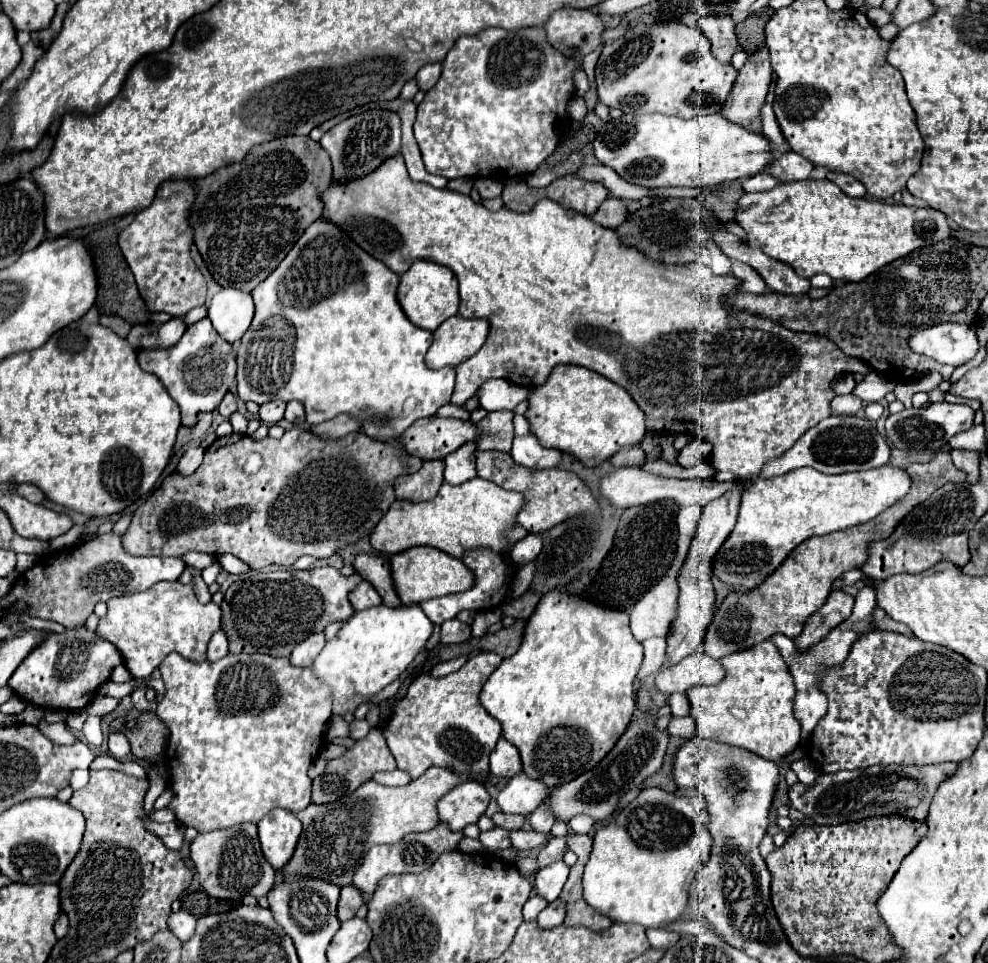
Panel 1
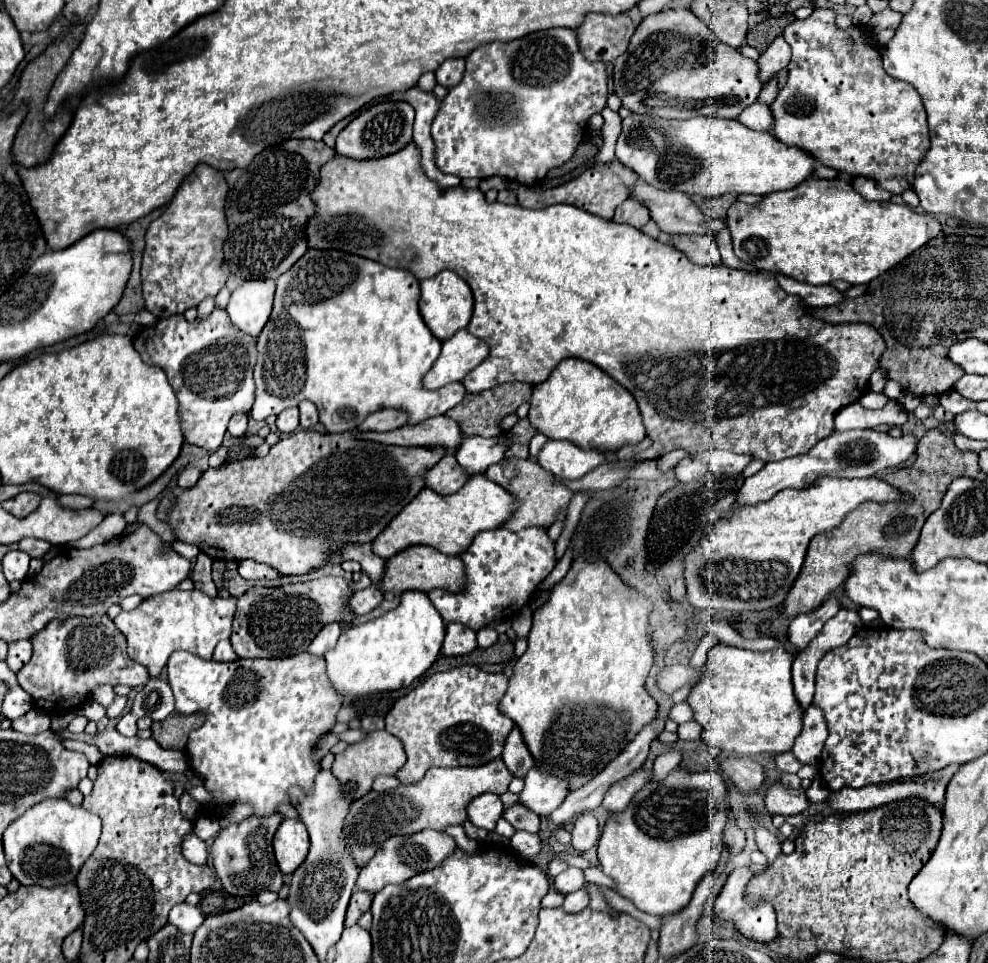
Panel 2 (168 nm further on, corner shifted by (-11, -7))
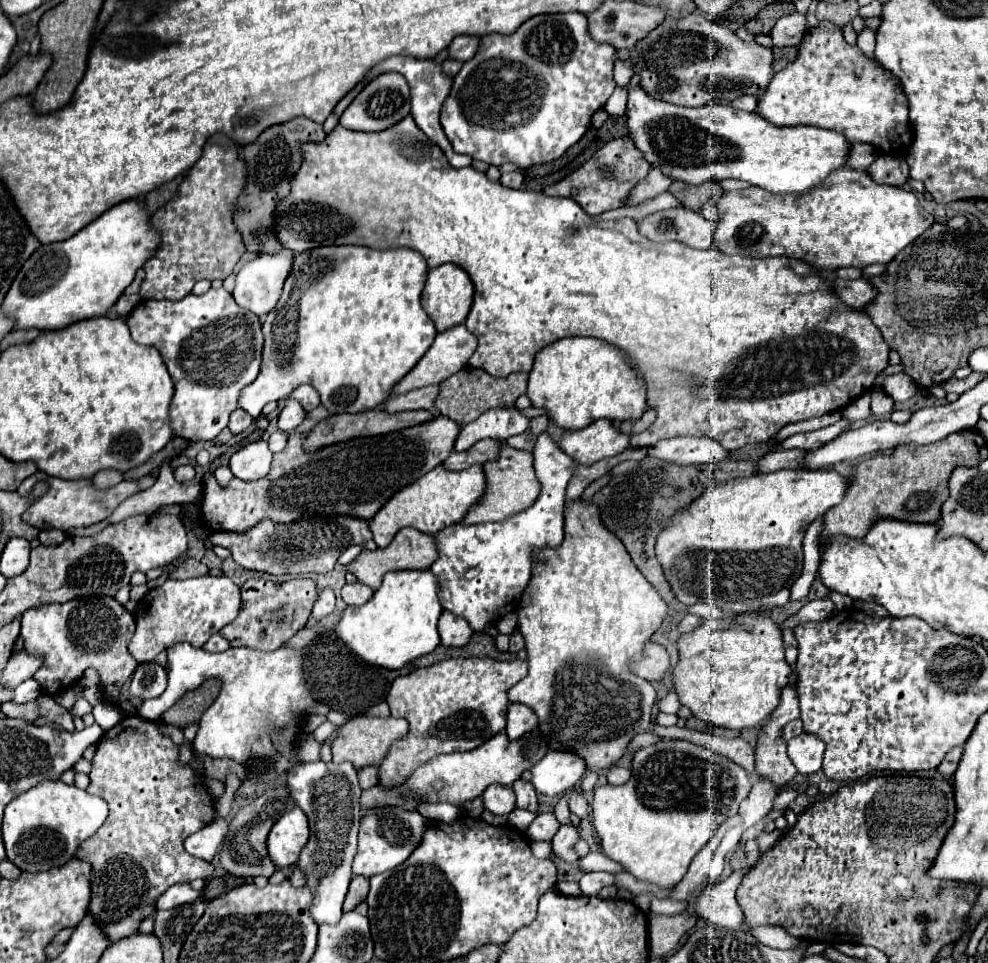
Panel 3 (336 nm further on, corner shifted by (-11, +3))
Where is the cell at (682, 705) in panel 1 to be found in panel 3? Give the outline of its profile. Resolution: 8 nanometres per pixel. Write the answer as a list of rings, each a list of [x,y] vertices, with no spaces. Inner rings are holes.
[[[669,692],[665,698],[661,698],[661,700],[659,700],[659,710],[661,710],[661,712],[677,714],[677,712],[679,712],[679,708],[681,708],[681,704],[679,704],[679,698],[677,698],[677,694],[675,694],[675,692]]]

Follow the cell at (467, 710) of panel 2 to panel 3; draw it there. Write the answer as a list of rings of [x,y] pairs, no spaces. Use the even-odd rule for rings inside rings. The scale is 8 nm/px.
[[[451,658],[437,662],[429,668],[413,670],[407,676],[399,676],[387,694],[387,704],[391,708],[391,714],[399,714],[409,722],[409,734],[395,742],[391,746],[385,760],[379,764],[379,784],[395,786],[401,780],[409,778],[413,770],[427,762],[427,758],[433,758],[435,754],[451,754],[451,752],[467,752],[481,744],[485,744],[489,738],[505,730],[507,720],[507,690],[517,684],[527,674],[527,662],[525,660],[513,660],[513,662],[499,662],[491,658]]]

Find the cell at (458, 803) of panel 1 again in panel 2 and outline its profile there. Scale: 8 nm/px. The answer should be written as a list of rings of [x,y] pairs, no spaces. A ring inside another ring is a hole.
[[[481,794],[467,806],[469,820],[483,830],[493,830],[497,820],[503,816],[503,804],[497,794]]]

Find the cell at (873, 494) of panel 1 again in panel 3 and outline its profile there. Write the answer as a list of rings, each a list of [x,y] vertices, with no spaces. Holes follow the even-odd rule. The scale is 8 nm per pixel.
[[[777,470],[771,474],[735,478],[707,490],[687,510],[673,516],[655,544],[657,560],[677,600],[683,604],[709,602],[725,614],[785,606],[789,602],[789,588],[803,572],[803,538],[807,528],[829,508],[837,506],[849,486],[851,478],[835,470],[807,470],[807,474],[801,470]]]

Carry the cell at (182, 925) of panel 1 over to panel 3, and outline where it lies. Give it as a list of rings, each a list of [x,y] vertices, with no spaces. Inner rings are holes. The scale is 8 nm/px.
[[[175,884],[165,894],[161,894],[157,902],[157,910],[171,910],[183,904],[191,904],[199,898],[199,892],[195,892],[189,884]]]

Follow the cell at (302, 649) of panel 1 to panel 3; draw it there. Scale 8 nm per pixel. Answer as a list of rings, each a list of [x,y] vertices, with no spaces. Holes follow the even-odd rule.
[[[325,588],[325,590],[321,590],[321,594],[313,606],[313,618],[319,622],[321,618],[329,616],[333,610],[335,610],[335,594],[331,588]]]

